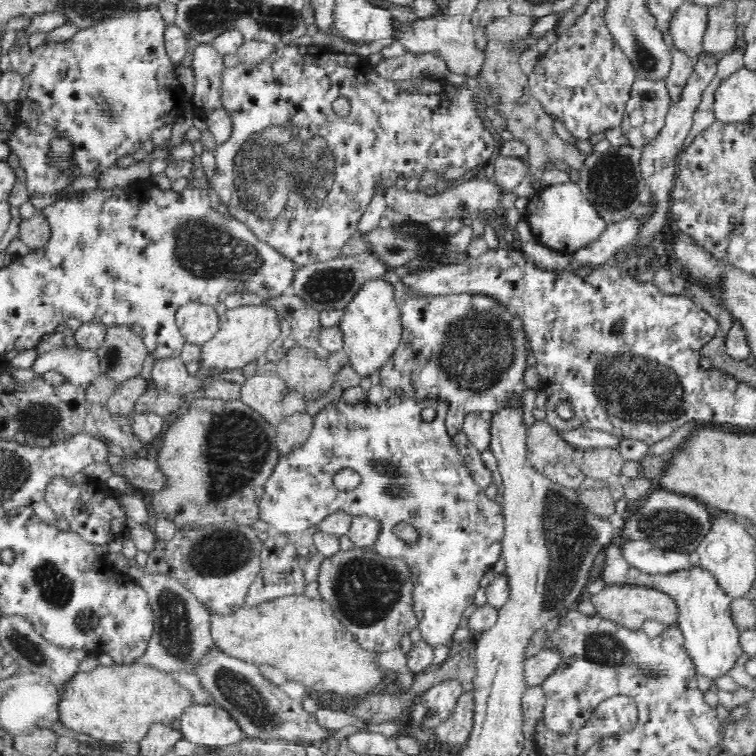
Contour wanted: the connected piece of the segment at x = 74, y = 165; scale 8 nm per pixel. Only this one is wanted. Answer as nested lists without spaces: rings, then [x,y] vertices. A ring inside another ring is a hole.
[[[56,135],[48,141],[45,163],[67,180],[78,180],[82,176],[82,167],[76,161],[76,145],[64,135]]]

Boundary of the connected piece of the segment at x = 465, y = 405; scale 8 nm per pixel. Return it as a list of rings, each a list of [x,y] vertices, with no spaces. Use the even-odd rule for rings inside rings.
[[[397,289],[397,306],[401,312],[401,323],[402,323],[402,340],[394,352],[394,356],[390,358],[390,362],[384,365],[380,370],[380,384],[385,387],[385,390],[390,393],[398,393],[402,397],[412,399],[438,399],[444,401],[448,405],[448,412],[446,416],[446,425],[450,435],[458,435],[463,432],[464,422],[466,417],[472,413],[487,412],[490,414],[500,414],[504,410],[513,408],[522,412],[526,406],[524,406],[524,398],[526,398],[526,390],[528,385],[524,382],[526,376],[526,370],[528,366],[528,360],[530,360],[530,352],[532,352],[532,345],[530,345],[529,330],[526,329],[526,321],[520,315],[514,314],[510,310],[510,307],[505,302],[500,301],[498,297],[488,293],[482,293],[476,291],[461,292],[454,294],[443,295],[442,297],[410,297],[399,295],[399,289]]]

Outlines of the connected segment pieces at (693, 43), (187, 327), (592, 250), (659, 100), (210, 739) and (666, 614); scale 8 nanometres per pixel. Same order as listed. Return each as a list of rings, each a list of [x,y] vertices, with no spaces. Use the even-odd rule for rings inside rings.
[[[685,2],[668,22],[666,37],[678,53],[695,59],[701,52],[701,42],[708,22],[708,10]]]
[[[192,302],[176,314],[177,323],[186,343],[202,346],[220,330],[220,317],[215,306]]]
[[[647,202],[632,212],[632,217],[607,225],[602,235],[588,246],[579,248],[572,255],[576,263],[597,266],[609,264],[618,249],[624,249],[636,236],[637,218],[649,211]]]
[[[636,77],[634,79],[630,99],[624,107],[623,119],[620,125],[622,134],[628,138],[632,147],[643,149],[661,133],[672,104],[664,77],[653,79]]]
[[[195,704],[182,716],[180,733],[205,748],[233,745],[244,735],[234,716],[217,704]]]
[[[615,584],[608,585],[596,595],[593,595],[591,602],[602,617],[616,621],[622,626],[631,629],[641,629],[644,622],[658,622],[664,626],[678,623],[679,608],[672,596],[661,590],[638,585]]]

